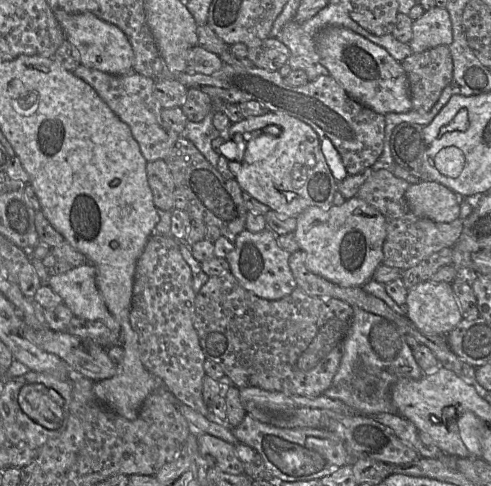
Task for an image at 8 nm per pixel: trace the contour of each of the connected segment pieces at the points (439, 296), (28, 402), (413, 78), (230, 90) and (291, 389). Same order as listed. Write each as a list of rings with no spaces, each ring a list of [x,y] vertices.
[[[425,281],[408,291],[406,316],[426,336],[445,336],[463,319],[451,284]]]
[[[43,384],[23,386],[18,395],[22,411],[34,422],[48,430],[58,429],[63,421],[62,397]]]
[[[441,45],[412,53],[401,61],[410,85],[412,110],[430,111],[453,79],[453,60],[449,46]]]
[[[224,64],[213,74],[172,73],[165,68],[159,78],[176,80],[189,88],[207,93],[213,100],[220,98],[226,103],[239,104],[255,100],[268,111],[280,112],[296,117],[310,125],[321,141],[329,139],[340,155],[347,175],[355,175],[372,167],[383,152],[385,115],[355,100],[332,76],[319,76],[303,86],[290,86],[278,70],[233,66]]]
[[[229,271],[220,276],[209,276],[207,282],[196,293],[194,327],[197,331],[201,348],[205,357],[218,363],[225,375],[236,387],[258,387],[264,390],[283,392],[289,395],[316,397],[322,395],[332,383],[344,353],[344,342],[350,333],[354,317],[353,307],[347,302],[336,298],[320,298],[309,296],[298,286],[293,292],[279,300],[267,300],[256,296],[241,286],[239,281]]]

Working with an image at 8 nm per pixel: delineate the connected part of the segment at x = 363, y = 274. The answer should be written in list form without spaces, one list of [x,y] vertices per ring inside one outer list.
[[[355,196],[329,209],[310,207],[296,217],[296,241],[304,252],[306,267],[342,287],[363,287],[383,263],[383,244],[387,235],[384,216]]]

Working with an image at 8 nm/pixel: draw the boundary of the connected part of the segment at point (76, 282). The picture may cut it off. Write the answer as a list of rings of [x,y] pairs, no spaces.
[[[86,263],[72,267],[63,274],[52,274],[48,286],[61,296],[75,317],[101,321],[119,334],[120,343],[121,326],[108,310],[98,290],[94,265]]]

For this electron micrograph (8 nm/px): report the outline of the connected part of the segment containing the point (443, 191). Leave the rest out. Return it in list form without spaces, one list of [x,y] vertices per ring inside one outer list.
[[[421,180],[405,192],[411,211],[421,218],[438,223],[450,223],[460,216],[460,197],[440,183]]]

